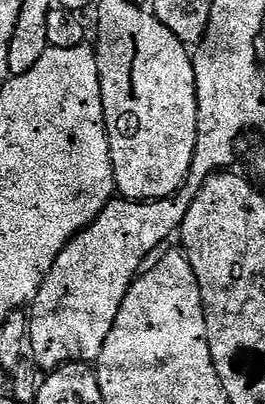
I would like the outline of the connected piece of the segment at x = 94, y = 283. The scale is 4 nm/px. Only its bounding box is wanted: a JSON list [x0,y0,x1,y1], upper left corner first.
[29,199,185,371]

